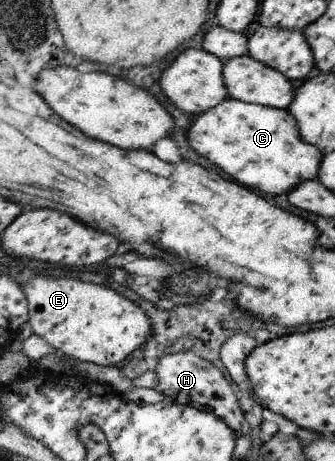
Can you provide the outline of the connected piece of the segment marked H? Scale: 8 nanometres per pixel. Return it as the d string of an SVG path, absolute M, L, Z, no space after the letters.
M177 353L177 355L163 355L158 359L158 365L155 373L158 377L157 391L169 395L175 402L181 405L190 405L200 408L206 412L213 412L221 419L224 419L229 427L235 431L236 435L243 431L243 413L239 409L237 397L231 391L229 379L221 375L219 369L215 369L211 363L203 361L197 355L191 353Z

